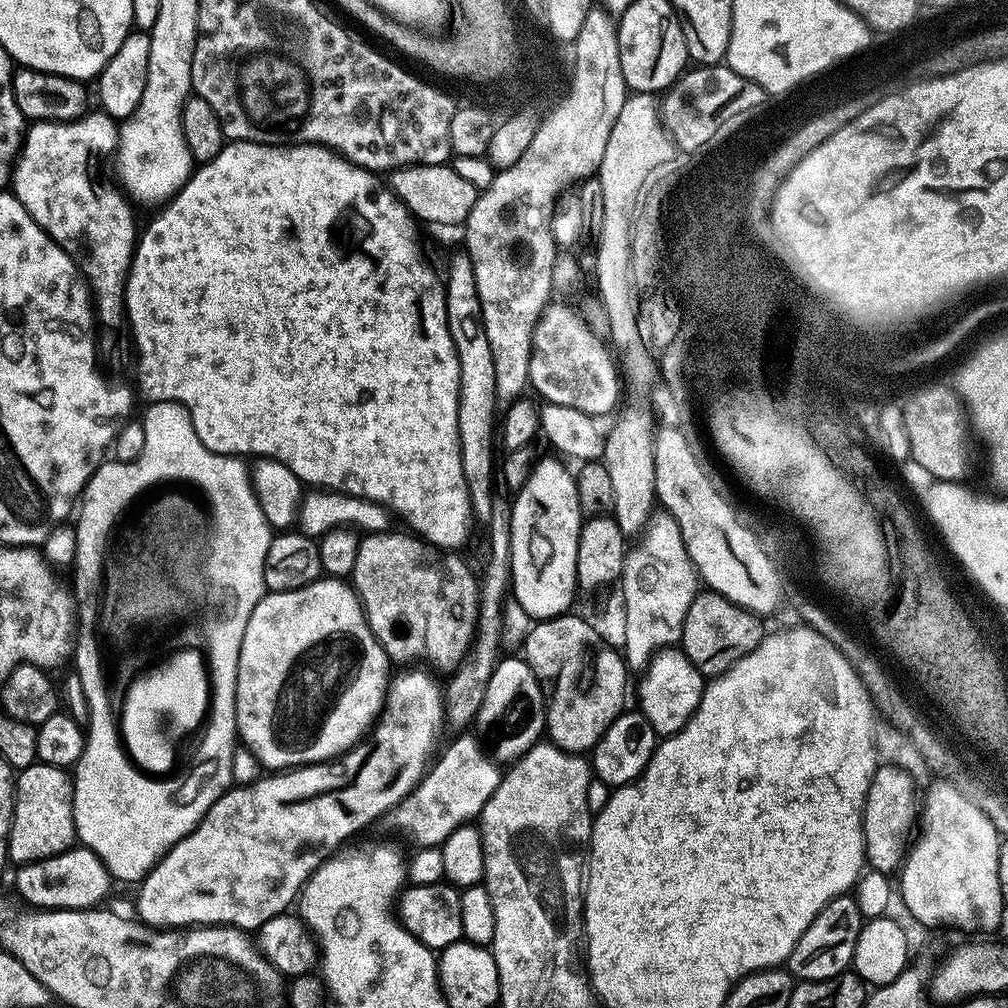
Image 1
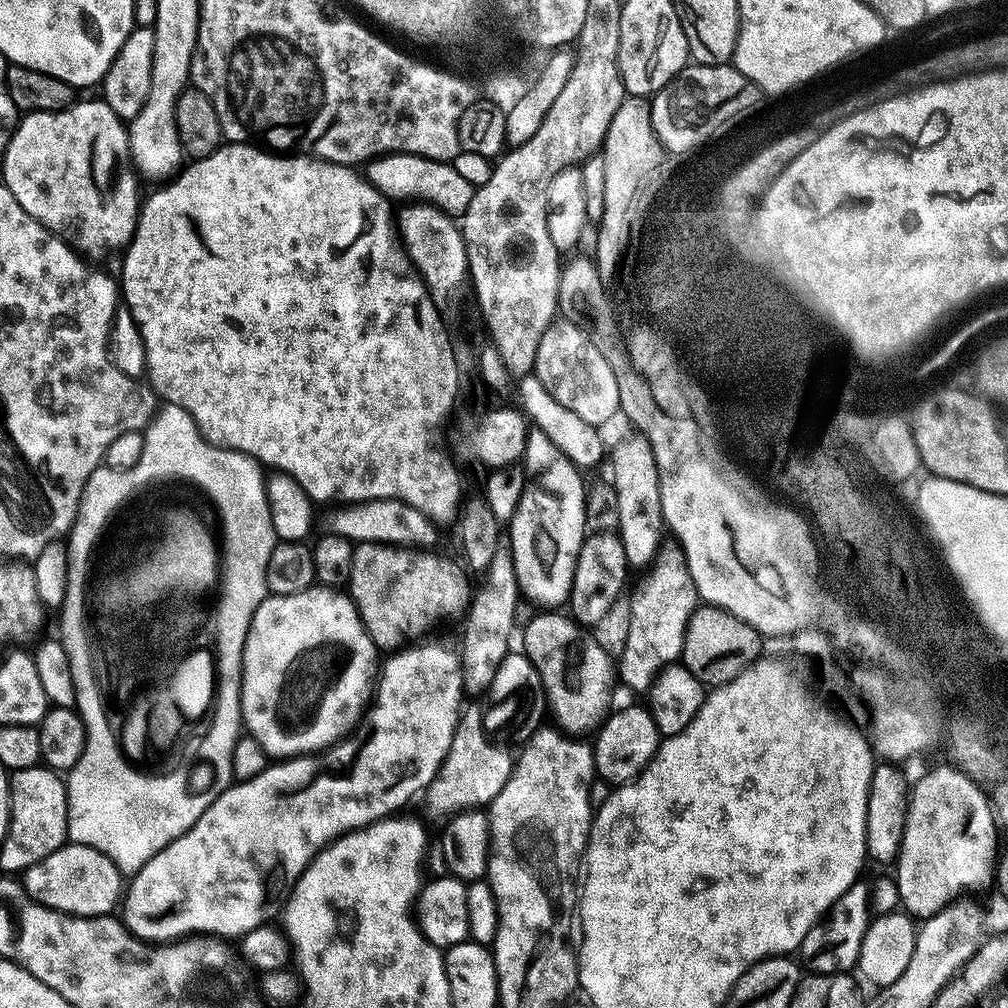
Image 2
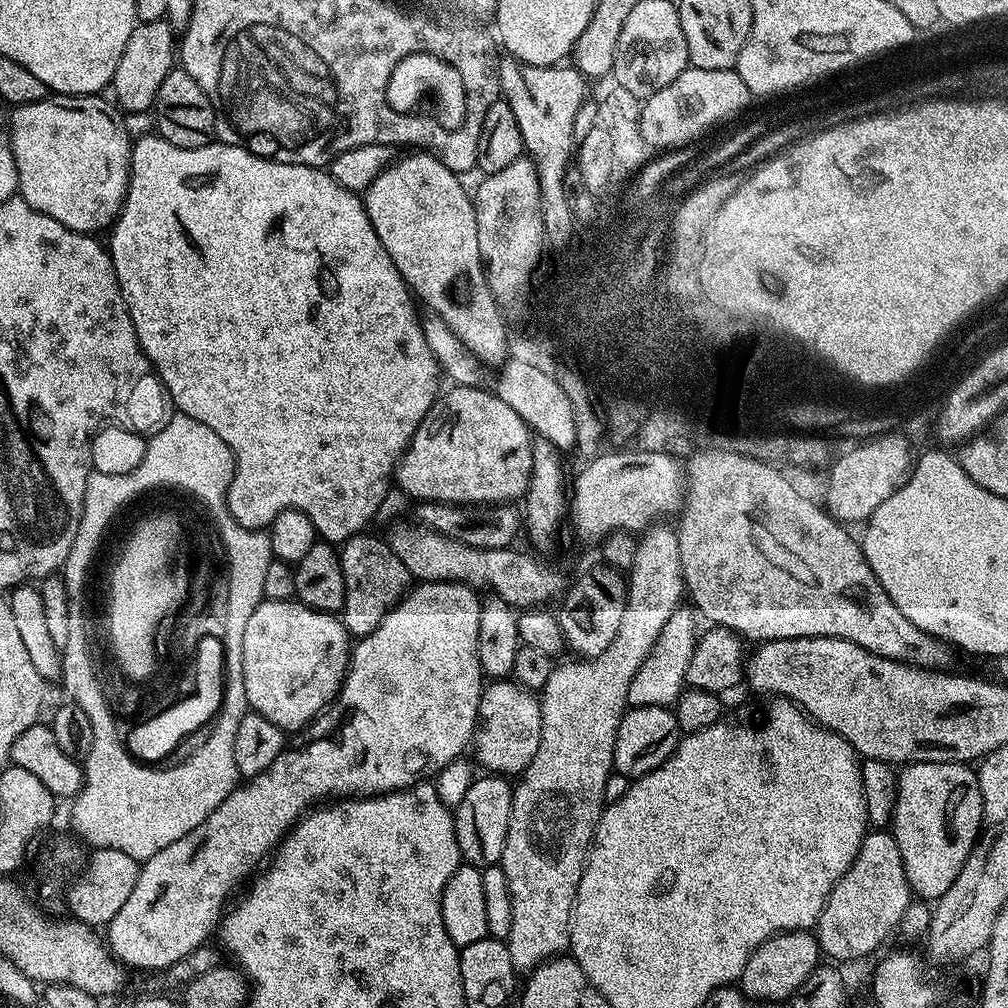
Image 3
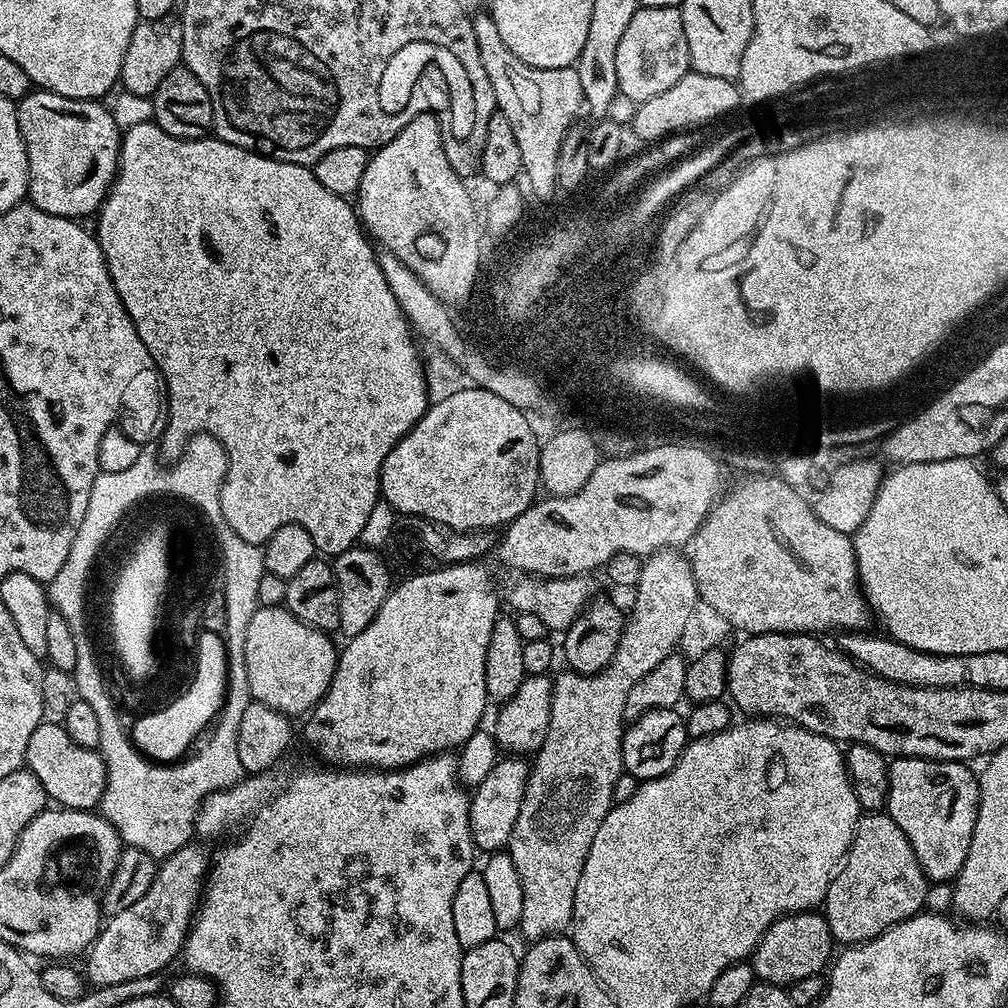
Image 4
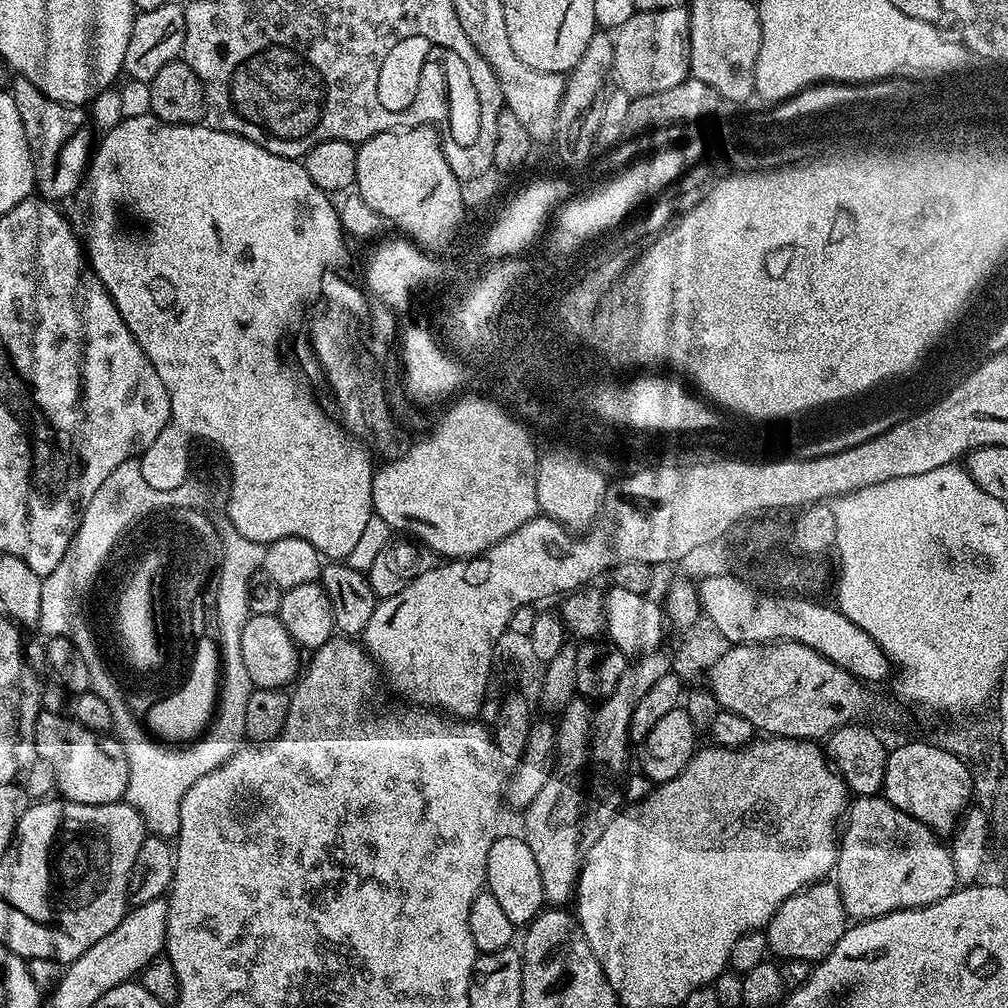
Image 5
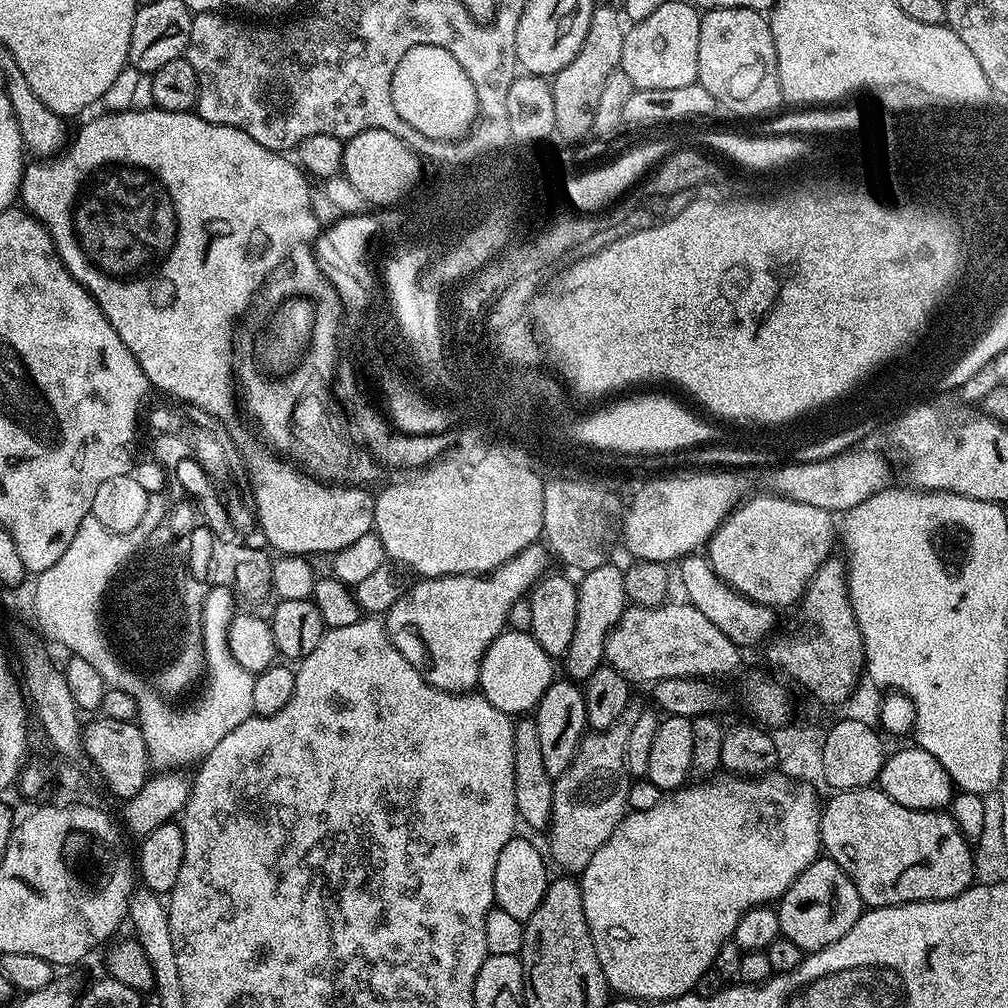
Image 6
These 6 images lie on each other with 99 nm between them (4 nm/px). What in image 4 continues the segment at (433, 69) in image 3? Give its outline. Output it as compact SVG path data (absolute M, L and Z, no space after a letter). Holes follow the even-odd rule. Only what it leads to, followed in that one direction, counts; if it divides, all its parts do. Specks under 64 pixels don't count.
M410 40L402 46L398 46L390 58L386 60L384 64L384 78L382 78L382 86L380 86L380 106L394 112L394 110L400 110L404 112L408 108L408 98L410 94L414 92L414 86L416 86L416 78L418 78L418 72L422 70L422 66L434 56L444 56L444 72L450 80L450 94L448 94L448 106L442 106L435 116L440 121L440 134L442 140L447 136L454 136L454 122L456 122L456 132L460 134L462 142L468 144L474 134L476 134L476 124L478 124L478 104L476 104L476 98L474 98L474 92L470 92L470 86L468 86L468 80L466 80L466 74L462 70L462 66L454 60L454 56L446 50L446 48L440 48L442 42L432 42L430 46L426 46L426 40ZM454 84L454 86L452 86ZM452 90L454 90L454 106L452 106ZM454 110L456 110L456 118L454 118Z

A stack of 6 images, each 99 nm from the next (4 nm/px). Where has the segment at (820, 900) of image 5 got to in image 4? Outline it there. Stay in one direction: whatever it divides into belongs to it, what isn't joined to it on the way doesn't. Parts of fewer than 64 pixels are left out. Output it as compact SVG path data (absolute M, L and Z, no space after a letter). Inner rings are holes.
M819 911L793 912L778 918L765 930L760 941L752 949L750 963L757 981L791 986L802 978L821 975L833 959L832 948L834 949L834 941L830 926Z

